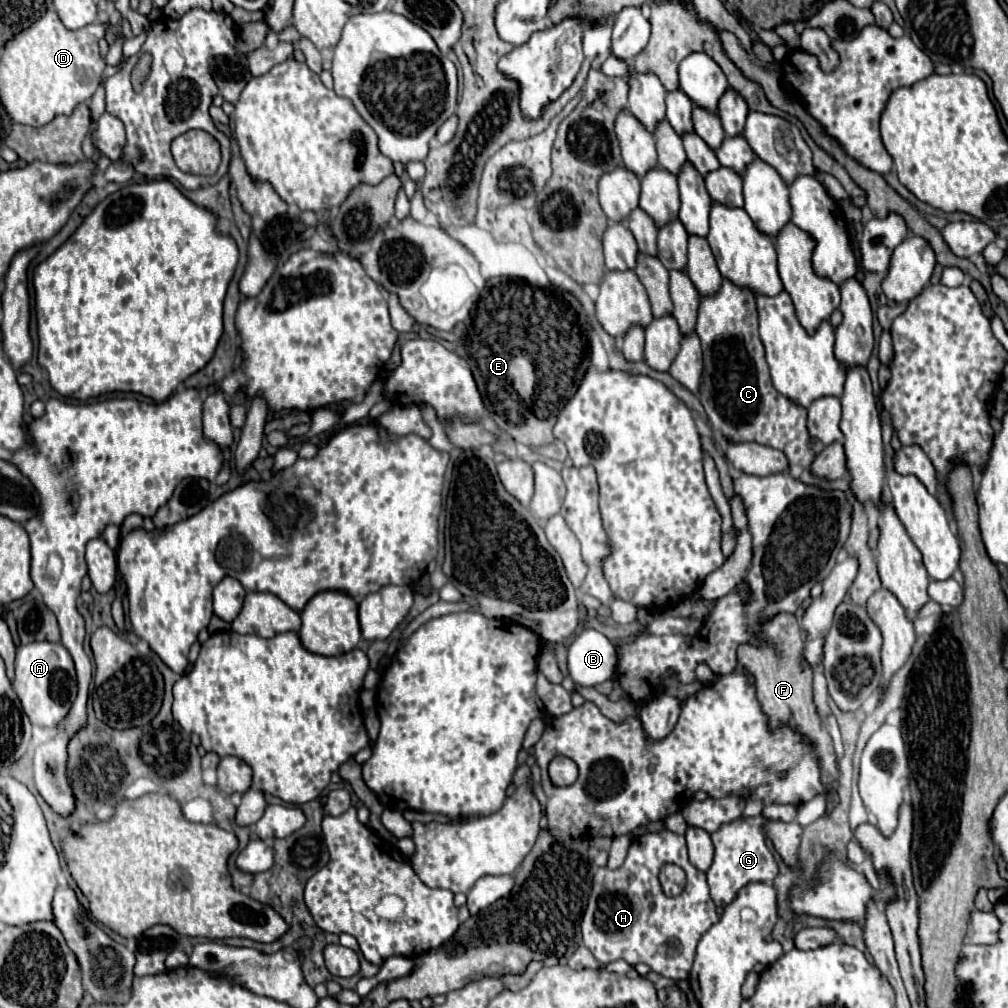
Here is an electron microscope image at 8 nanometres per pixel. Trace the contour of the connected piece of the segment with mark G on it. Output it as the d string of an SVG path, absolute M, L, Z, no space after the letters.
M763 816L739 818L731 824L723 824L719 832L711 834L715 846L715 860L707 872L711 898L717 906L727 906L735 900L737 892L751 882L773 882L777 876L777 862L767 848L767 836L763 836Z

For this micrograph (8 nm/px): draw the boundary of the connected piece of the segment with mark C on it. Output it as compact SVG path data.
M723 278L715 294L699 298L695 332L703 348L703 374L697 396L713 428L723 436L731 436L731 440L755 440L781 450L793 468L809 468L817 454L807 430L807 408L777 392L771 382L757 332L753 292Z

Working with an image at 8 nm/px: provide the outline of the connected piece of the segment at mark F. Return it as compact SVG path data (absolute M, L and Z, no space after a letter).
M781 612L773 618L769 618L765 624L761 624L757 632L759 644L741 644L737 654L736 669L740 666L747 668L757 682L757 696L767 712L771 726L779 724L779 720L791 720L799 732L807 732L815 744L819 744L819 752L823 752L823 784L831 784L839 778L839 768L831 744L831 736L827 732L827 726L823 718L817 714L815 702L813 702L813 672L807 660L803 658L803 634L801 624L795 618L795 614Z

